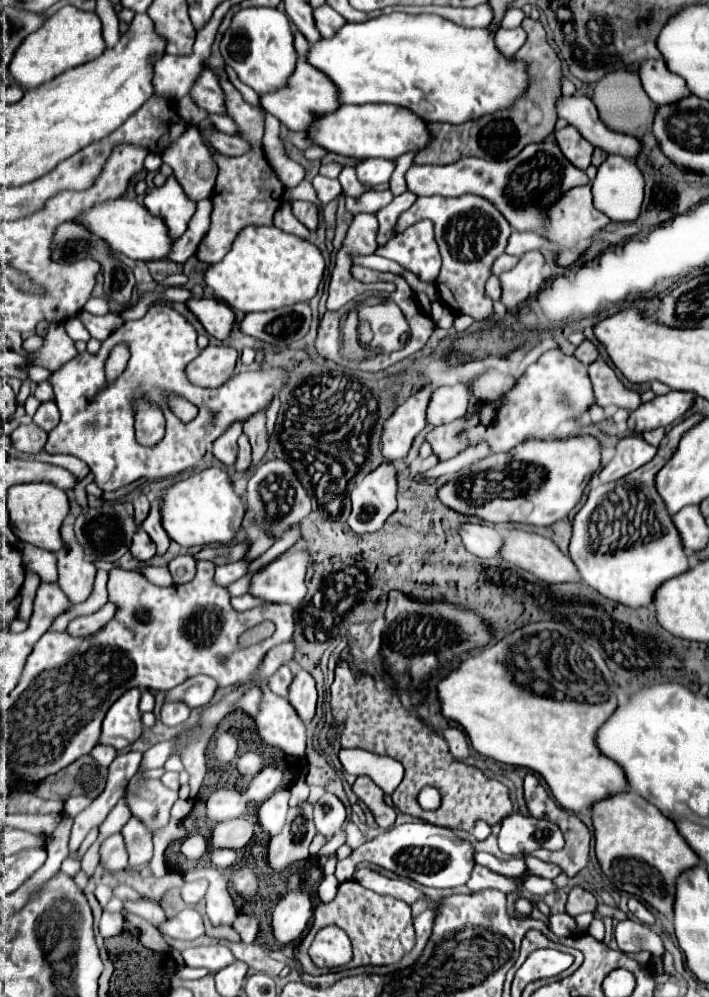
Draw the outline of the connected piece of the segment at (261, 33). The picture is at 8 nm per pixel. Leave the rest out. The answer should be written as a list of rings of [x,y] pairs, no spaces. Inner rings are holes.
[[[243,8],[239,10],[231,26],[219,44],[221,56],[227,66],[231,66],[241,82],[251,86],[257,94],[267,94],[285,86],[289,74],[295,70],[297,52],[293,48],[293,32],[289,18],[279,8]]]

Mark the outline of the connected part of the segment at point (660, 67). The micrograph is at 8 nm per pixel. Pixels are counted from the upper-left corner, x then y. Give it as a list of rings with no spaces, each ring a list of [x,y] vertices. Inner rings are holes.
[[[645,60],[639,66],[639,78],[647,96],[655,104],[677,102],[677,98],[685,98],[685,94],[689,94],[689,90],[685,90],[685,80],[669,72],[663,60]]]

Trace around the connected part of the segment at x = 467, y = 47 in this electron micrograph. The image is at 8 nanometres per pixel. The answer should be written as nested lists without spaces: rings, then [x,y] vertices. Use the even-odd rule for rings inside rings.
[[[383,14],[367,22],[347,22],[331,38],[321,38],[309,46],[307,62],[321,70],[335,86],[339,104],[383,102],[415,112],[423,122],[469,122],[511,106],[527,88],[529,74],[525,62],[513,62],[497,54],[493,34],[487,28],[469,30],[435,14]]]

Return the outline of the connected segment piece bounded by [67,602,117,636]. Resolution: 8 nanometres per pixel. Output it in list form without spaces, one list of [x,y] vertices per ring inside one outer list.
[[[107,602],[101,610],[97,610],[95,614],[89,616],[77,616],[69,622],[67,632],[73,636],[91,636],[97,630],[101,630],[117,612],[117,606],[113,602]]]

